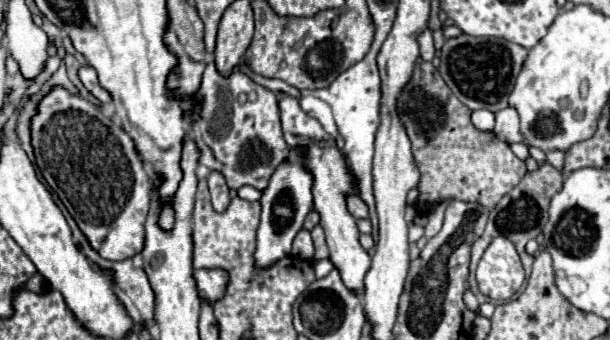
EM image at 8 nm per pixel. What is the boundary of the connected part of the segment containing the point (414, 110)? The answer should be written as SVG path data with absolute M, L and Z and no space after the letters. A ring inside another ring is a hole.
M428 61L416 63L412 79L402 89L398 111L412 141L416 165L422 173L418 185L420 195L416 201L416 209L420 213L428 211L432 203L446 197L480 203L494 209L496 203L528 173L526 163L512 153L508 143L500 141L494 133L482 133L472 125L472 111L458 101L458 97L448 89L440 73Z

